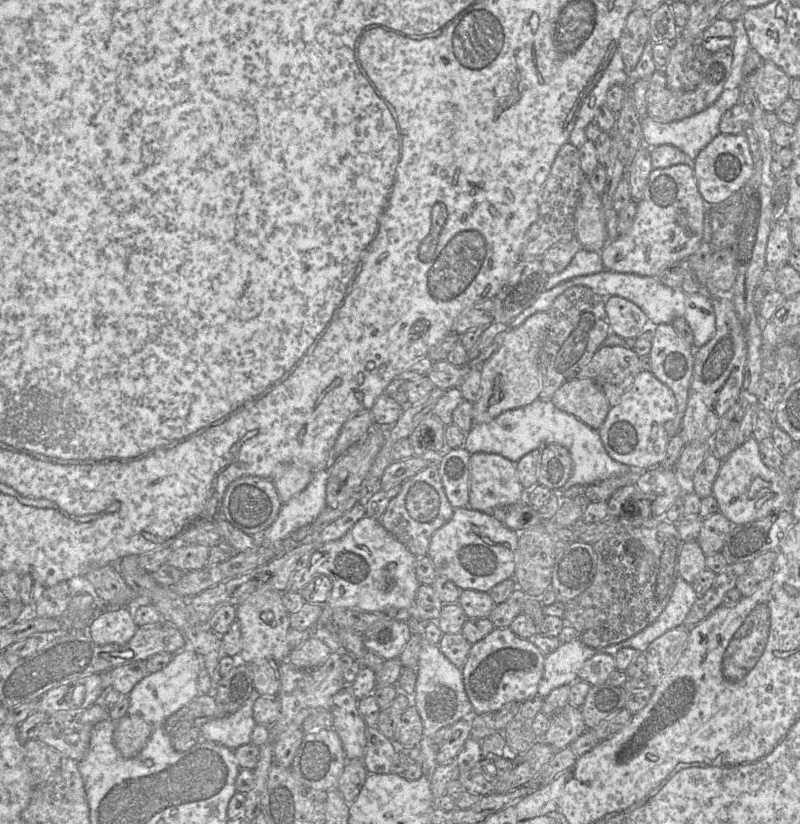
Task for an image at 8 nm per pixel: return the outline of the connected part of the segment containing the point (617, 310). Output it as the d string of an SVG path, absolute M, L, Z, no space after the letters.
M620 296L604 298L611 333L622 338L637 338L651 326L646 314L630 300Z

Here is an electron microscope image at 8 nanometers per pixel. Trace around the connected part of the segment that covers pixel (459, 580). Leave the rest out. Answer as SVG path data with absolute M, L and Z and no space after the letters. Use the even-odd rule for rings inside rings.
M456 508L453 517L432 536L428 556L438 575L445 576L461 590L488 592L501 581L513 578L518 533L502 525L489 513Z

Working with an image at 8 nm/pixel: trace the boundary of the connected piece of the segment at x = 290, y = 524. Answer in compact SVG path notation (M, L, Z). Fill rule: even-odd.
M316 469L309 485L283 503L276 520L264 531L251 535L257 545L279 544L298 529L314 522L326 507L329 469Z

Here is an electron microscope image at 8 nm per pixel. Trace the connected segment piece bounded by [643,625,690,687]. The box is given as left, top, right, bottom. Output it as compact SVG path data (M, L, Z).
M679 625L652 641L644 653L649 686L656 687L682 655L690 629Z

